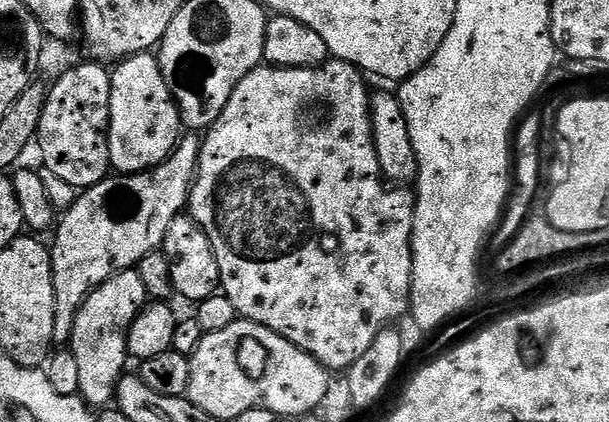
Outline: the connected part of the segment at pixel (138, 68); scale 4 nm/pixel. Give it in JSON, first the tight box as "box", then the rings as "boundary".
{"box":[109,51,182,174],"boundary":[[[152,51],[140,52],[120,61],[111,72],[109,163],[112,171],[128,174],[159,166],[173,153],[182,135],[181,112],[173,101],[156,55]]]}

